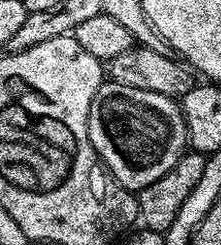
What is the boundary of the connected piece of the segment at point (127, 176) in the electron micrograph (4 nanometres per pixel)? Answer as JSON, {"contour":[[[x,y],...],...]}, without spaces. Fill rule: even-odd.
{"contour":[[[112,79],[102,80],[99,91],[95,91],[95,95],[91,99],[89,138],[110,175],[124,189],[130,191],[139,191],[143,187],[155,183],[155,179],[159,179],[159,175],[167,175],[167,171],[171,171],[171,167],[175,167],[175,163],[179,163],[179,159],[187,151],[189,144],[181,107],[174,98],[159,95],[159,91],[143,91],[139,87],[127,87]]]}

